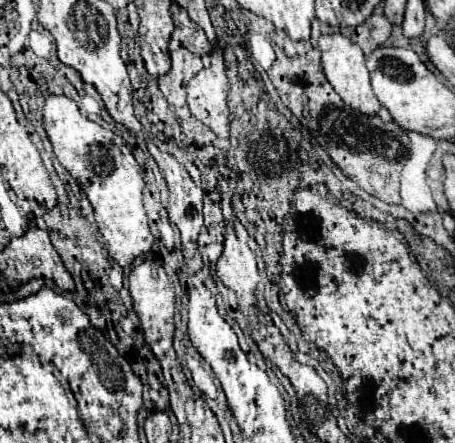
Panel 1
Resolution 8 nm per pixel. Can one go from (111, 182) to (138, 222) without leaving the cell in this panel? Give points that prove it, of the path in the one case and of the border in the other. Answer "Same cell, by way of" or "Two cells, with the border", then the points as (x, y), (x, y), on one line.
Same cell, by way of (122, 205)

